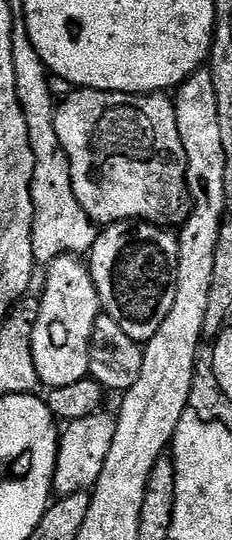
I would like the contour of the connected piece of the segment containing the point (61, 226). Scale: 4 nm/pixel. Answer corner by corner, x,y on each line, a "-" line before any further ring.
19,66
16,89
24,117
28,121
28,137
34,154
34,180
30,192
34,202
34,262
38,265
48,265
53,259
61,259
68,254
85,256
92,249
99,233
99,228
90,220
88,213
80,209
72,189
68,157
60,145
60,137
56,137
56,98
50,92
49,81
45,67

